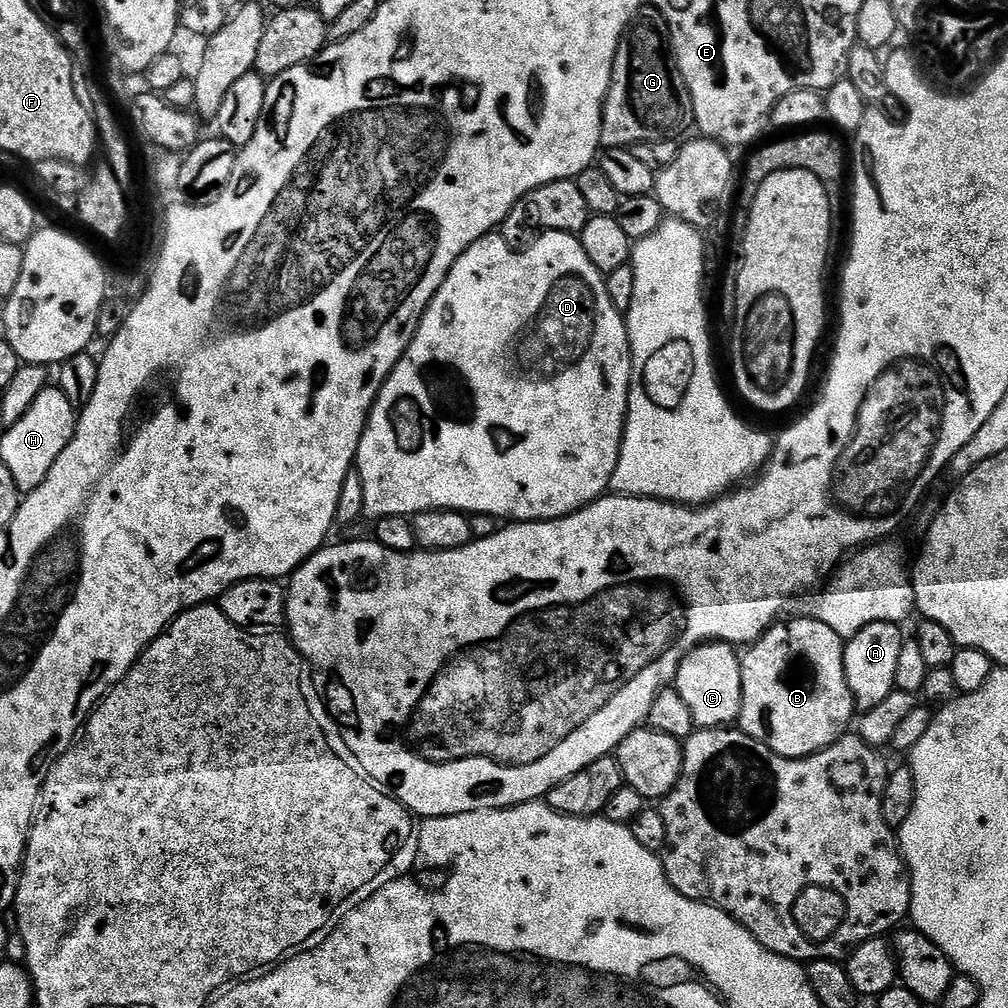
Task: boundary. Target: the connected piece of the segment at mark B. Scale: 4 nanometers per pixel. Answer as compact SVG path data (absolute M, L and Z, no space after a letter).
M804 614L797 620L784 620L772 625L759 640L755 641L747 649L748 653L743 653L740 669L742 670L742 698L740 699L740 719L738 728L752 739L766 745L774 754L785 756L791 760L801 760L804 756L813 756L815 752L821 752L823 748L829 748L831 744L836 743L841 736L849 731L848 723L854 720L854 705L852 695L850 694L850 686L846 682L846 670L844 669L844 646L845 641L838 634L834 634L834 630L830 630L830 626L826 626L826 622L812 619L811 615Z

